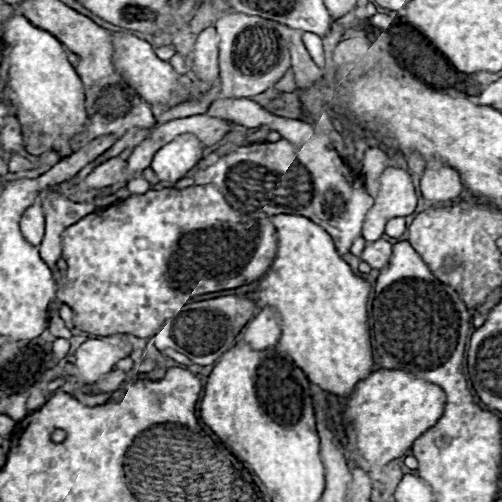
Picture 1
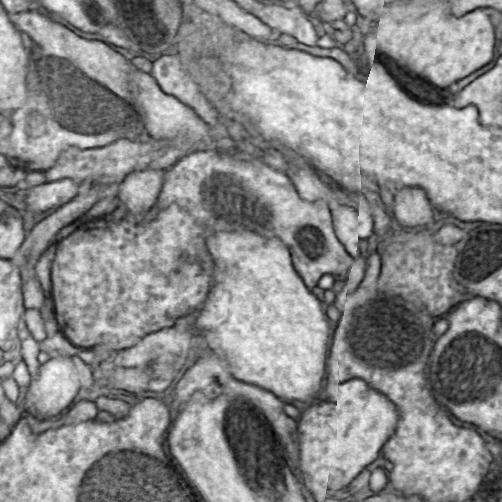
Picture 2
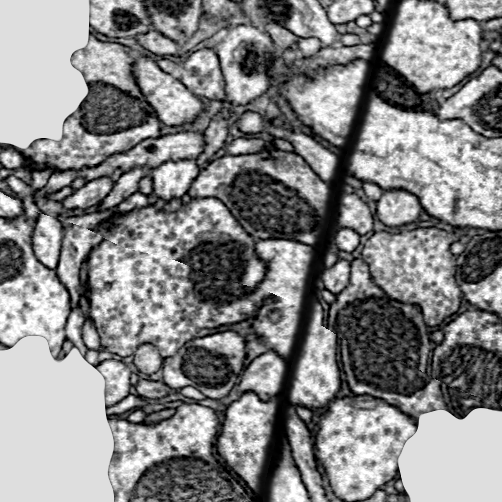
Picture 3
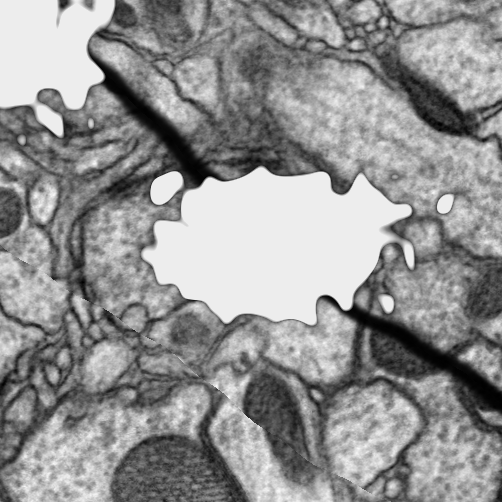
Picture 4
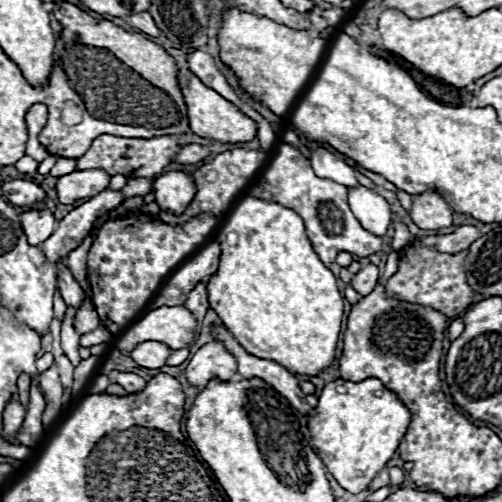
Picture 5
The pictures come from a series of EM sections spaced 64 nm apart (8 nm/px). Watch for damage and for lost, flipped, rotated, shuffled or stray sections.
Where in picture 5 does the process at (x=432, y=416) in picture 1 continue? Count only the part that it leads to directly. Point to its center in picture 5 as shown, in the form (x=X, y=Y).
(x=356, y=435)

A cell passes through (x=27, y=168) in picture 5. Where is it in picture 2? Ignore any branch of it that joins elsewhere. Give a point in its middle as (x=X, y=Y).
(x=5, y=177)

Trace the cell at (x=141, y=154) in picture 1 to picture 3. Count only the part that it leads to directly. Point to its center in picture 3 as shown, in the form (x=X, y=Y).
(x=131, y=181)

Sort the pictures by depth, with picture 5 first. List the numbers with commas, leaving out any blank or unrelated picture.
5, 2, 4, 3, 1

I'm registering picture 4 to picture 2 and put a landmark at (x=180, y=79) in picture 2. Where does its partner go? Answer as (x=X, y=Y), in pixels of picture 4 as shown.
(x=200, y=83)

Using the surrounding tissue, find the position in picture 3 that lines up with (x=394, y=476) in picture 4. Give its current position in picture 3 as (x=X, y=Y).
(x=394, y=490)

